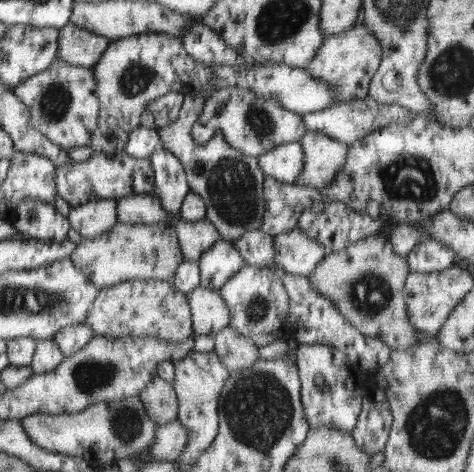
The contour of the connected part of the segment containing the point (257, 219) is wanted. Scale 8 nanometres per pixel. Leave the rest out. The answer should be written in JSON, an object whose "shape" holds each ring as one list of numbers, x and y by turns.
{"shape":[[199,93,185,94,185,105,181,107,178,118,169,128,158,128,160,144,179,158,187,176,189,188,198,194,207,207,207,219,215,226,219,237,224,241,234,241,250,231,260,229,263,214,265,176,256,157,248,156,227,144,220,134,199,145,191,137,191,127,203,111,205,101]]}

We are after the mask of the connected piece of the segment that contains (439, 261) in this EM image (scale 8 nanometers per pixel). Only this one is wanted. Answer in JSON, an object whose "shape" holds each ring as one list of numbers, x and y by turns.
{"shape":[[425,240,418,244,406,257,409,272,438,272,458,261,452,250,438,240]]}

